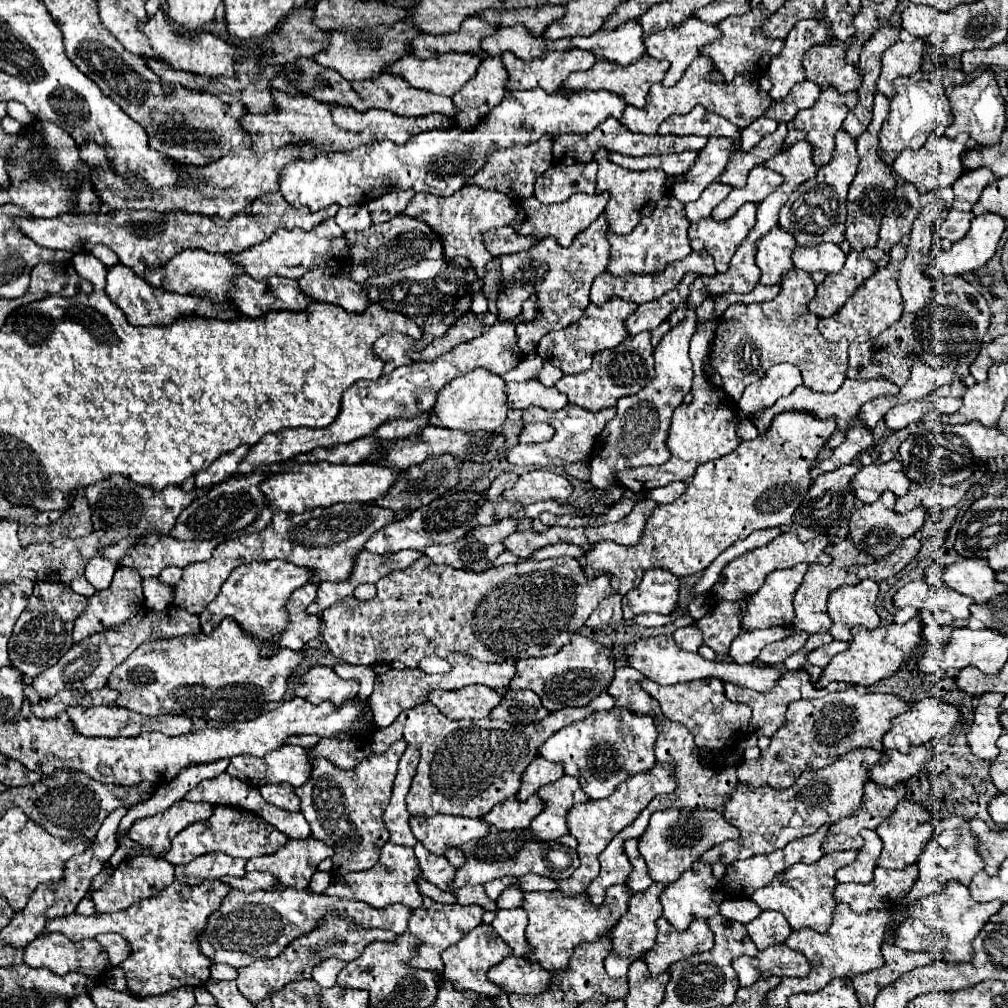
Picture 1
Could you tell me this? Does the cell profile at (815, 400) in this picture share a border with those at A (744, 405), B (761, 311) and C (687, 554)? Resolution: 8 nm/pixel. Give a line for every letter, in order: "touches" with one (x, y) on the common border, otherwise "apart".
A: touches (776, 400)
B: touches (824, 391)
C: touches (809, 413)

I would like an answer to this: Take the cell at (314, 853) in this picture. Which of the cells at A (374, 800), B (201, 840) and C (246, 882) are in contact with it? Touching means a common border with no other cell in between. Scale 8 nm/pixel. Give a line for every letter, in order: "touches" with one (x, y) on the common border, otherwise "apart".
A: touches (325, 843)
B: touches (270, 853)
C: touches (268, 872)

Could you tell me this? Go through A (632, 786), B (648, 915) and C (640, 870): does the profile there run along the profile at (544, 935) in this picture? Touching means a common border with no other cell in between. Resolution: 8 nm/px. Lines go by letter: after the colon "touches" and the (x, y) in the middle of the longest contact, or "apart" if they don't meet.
A: touches (570, 895)
B: touches (623, 914)
C: touches (629, 888)

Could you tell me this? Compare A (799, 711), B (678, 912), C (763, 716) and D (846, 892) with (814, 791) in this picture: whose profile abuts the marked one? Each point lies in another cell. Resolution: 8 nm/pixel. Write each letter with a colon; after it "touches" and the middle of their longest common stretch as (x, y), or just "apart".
A: touches (807, 770)
B: touches (704, 862)
C: apart
D: apart

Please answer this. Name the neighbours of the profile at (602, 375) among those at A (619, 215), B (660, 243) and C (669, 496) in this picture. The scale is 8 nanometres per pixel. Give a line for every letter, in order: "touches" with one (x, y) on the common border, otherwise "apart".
A: apart
B: apart
C: apart

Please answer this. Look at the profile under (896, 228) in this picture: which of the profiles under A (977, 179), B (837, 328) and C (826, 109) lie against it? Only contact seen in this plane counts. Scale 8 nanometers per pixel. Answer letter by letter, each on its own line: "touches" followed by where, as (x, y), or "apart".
A: apart
B: touches (896, 243)
C: apart

